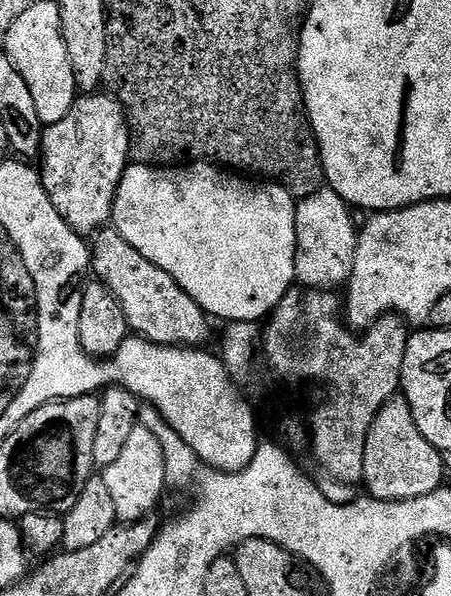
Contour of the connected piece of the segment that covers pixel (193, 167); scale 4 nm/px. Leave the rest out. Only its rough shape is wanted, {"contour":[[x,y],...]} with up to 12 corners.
{"contour":[[128,164],[113,228],[220,322],[296,284],[296,198]]}

